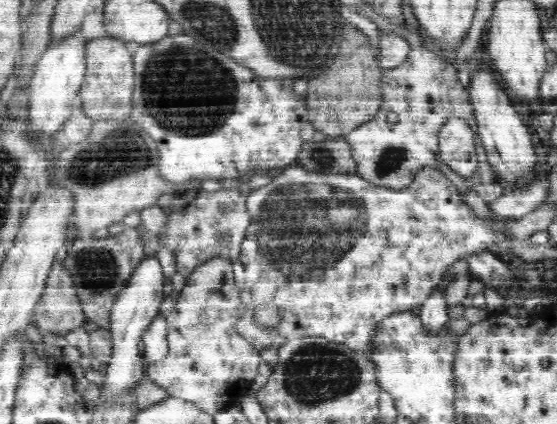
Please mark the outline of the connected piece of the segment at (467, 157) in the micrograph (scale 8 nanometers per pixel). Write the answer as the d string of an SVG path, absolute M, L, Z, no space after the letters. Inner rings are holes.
M461 118L449 119L439 134L441 161L464 179L475 178L479 159L474 134Z

